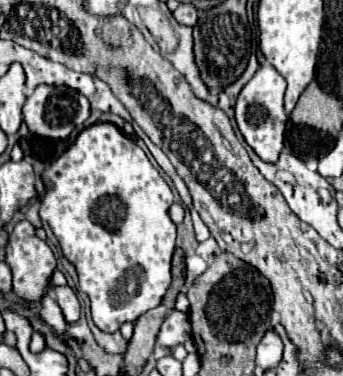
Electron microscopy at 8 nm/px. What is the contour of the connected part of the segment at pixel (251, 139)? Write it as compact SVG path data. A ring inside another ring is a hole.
M264 63L256 75L246 83L242 89L238 103L236 103L236 121L238 129L242 131L246 143L264 159L270 163L278 161L278 155L284 147L284 129L286 129L286 113L284 113L284 91L286 81L284 77L268 63Z

